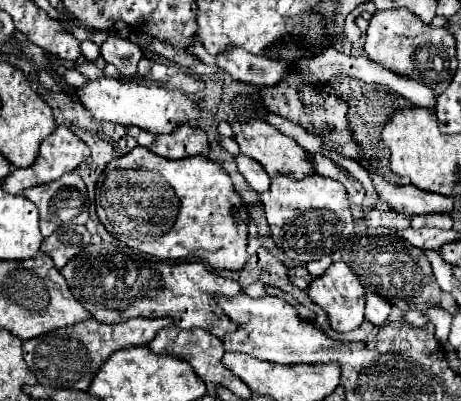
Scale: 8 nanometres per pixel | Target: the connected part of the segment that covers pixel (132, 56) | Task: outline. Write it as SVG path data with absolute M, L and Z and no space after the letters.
M112 27L108 31L108 39L102 43L102 57L106 63L112 63L122 75L130 77L136 73L136 65L142 59L142 49L128 37L120 37Z

